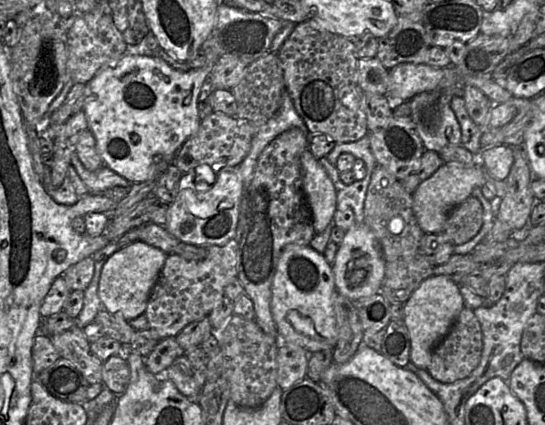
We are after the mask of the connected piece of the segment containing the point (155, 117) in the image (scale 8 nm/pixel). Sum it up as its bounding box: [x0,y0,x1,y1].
[83,47,220,183]

